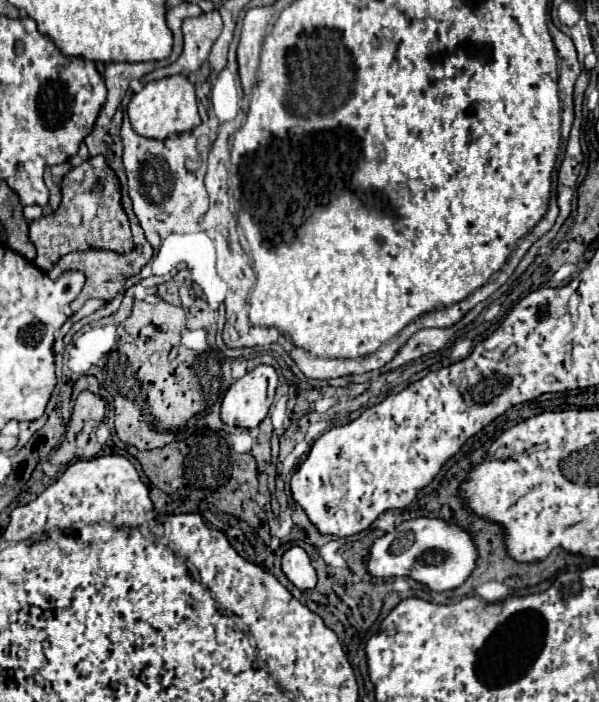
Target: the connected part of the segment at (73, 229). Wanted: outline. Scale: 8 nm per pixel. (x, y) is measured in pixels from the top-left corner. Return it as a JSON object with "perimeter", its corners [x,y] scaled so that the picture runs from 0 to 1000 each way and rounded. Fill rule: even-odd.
{"perimeter":[[[172,222],[149,225],[129,239],[119,239],[115,248],[105,251],[102,259],[102,293],[82,305],[55,313],[48,319],[48,339],[62,353],[58,379],[72,387],[82,387],[95,370],[125,356],[165,353],[165,356],[189,356],[199,362],[212,362],[222,356],[219,328],[212,316],[212,305],[202,296],[195,279],[199,256],[189,242],[175,234]],[[155,274],[155,279],[149,279]]]}

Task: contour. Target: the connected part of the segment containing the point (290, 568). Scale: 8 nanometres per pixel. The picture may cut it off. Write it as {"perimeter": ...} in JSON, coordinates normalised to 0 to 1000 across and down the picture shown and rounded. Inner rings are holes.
{"perimeter":[[[489,778],[472,789],[472,815],[499,840],[523,840],[529,835],[529,815],[519,806],[513,786],[499,778]]]}

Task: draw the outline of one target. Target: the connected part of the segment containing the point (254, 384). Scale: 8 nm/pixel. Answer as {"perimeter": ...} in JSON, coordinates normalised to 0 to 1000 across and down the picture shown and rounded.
{"perimeter":[[[432,519],[392,541],[369,573],[369,595],[382,607],[429,610],[449,587],[462,553],[456,521]]]}

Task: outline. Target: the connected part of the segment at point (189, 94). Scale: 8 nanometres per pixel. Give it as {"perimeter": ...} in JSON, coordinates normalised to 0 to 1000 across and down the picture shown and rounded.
{"perimeter":[[[282,108],[269,114],[255,114],[239,123],[235,131],[229,131],[215,151],[212,165],[219,171],[219,182],[249,197],[279,197],[285,191],[302,191],[312,185],[322,185],[336,177],[332,160],[329,160],[329,140],[326,140],[326,123],[316,117],[312,108]]]}

